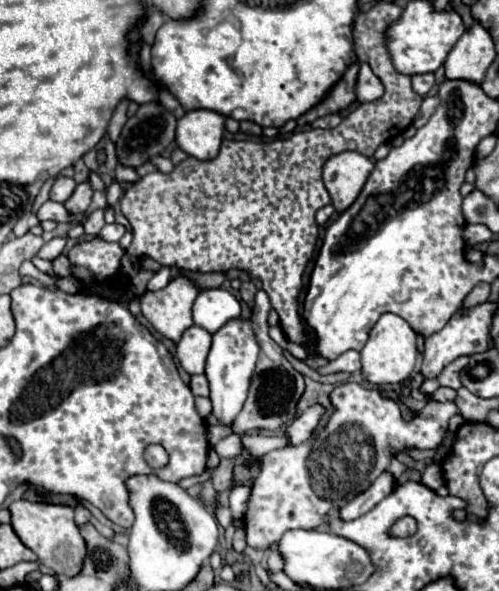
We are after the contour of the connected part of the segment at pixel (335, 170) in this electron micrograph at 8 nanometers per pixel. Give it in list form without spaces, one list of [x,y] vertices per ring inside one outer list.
[[[346,151],[340,155],[334,155],[324,165],[324,185],[332,197],[332,205],[338,213],[346,211],[350,203],[358,197],[358,191],[362,191],[370,171],[374,169],[372,159],[356,153]]]

